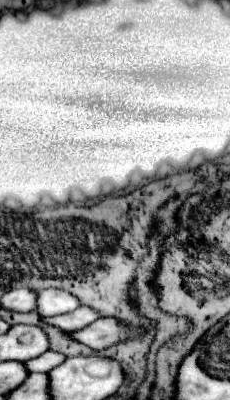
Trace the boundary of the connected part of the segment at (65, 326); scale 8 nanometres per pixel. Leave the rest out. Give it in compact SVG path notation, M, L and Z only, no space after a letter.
M78 307L70 313L64 315L56 315L56 317L46 317L44 321L48 325L54 325L62 331L76 331L86 327L86 323L92 323L94 319L98 319L98 315L94 315L94 311L90 311L90 307Z

